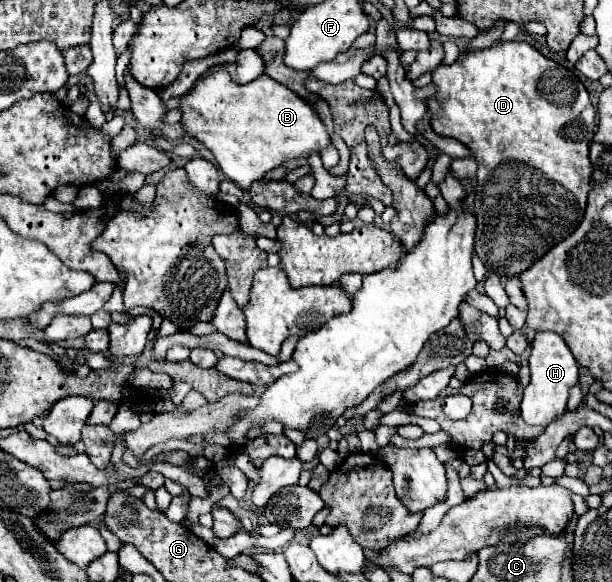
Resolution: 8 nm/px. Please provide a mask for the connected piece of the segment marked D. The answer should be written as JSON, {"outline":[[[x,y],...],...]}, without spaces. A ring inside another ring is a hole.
{"outline":[[[496,41],[488,49],[466,47],[464,51],[460,51],[460,57],[456,63],[452,63],[452,65],[442,63],[432,71],[432,83],[436,85],[436,93],[432,97],[428,97],[428,111],[432,113],[432,119],[430,119],[432,129],[438,135],[456,137],[458,141],[468,145],[478,163],[478,185],[476,185],[476,203],[474,203],[476,205],[476,219],[478,219],[476,243],[474,243],[476,253],[480,255],[480,259],[484,261],[488,271],[494,271],[500,275],[500,269],[504,269],[504,265],[512,265],[512,269],[520,269],[520,273],[522,273],[524,269],[528,269],[528,265],[532,265],[532,261],[542,257],[552,245],[556,245],[558,241],[568,237],[576,229],[576,225],[580,225],[580,221],[584,217],[586,195],[590,191],[590,181],[592,181],[588,147],[590,147],[594,131],[596,131],[596,119],[594,119],[596,111],[590,103],[588,91],[570,69],[558,65],[554,59],[544,57],[538,49],[534,49],[526,41]]]}

